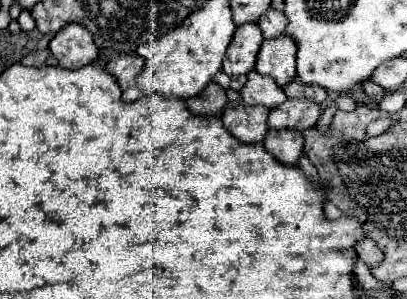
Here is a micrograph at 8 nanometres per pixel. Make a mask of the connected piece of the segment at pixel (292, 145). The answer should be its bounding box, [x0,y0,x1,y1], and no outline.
[264,129,304,167]

